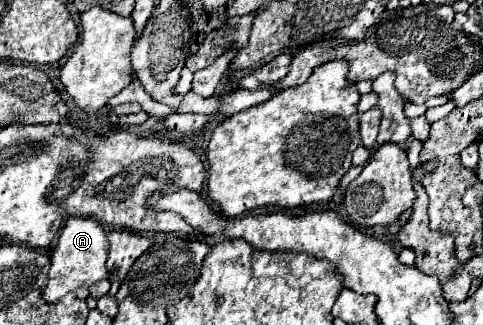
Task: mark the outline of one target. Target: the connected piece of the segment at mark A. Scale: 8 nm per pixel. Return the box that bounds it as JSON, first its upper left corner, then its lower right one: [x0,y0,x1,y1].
[43,217,107,303]

